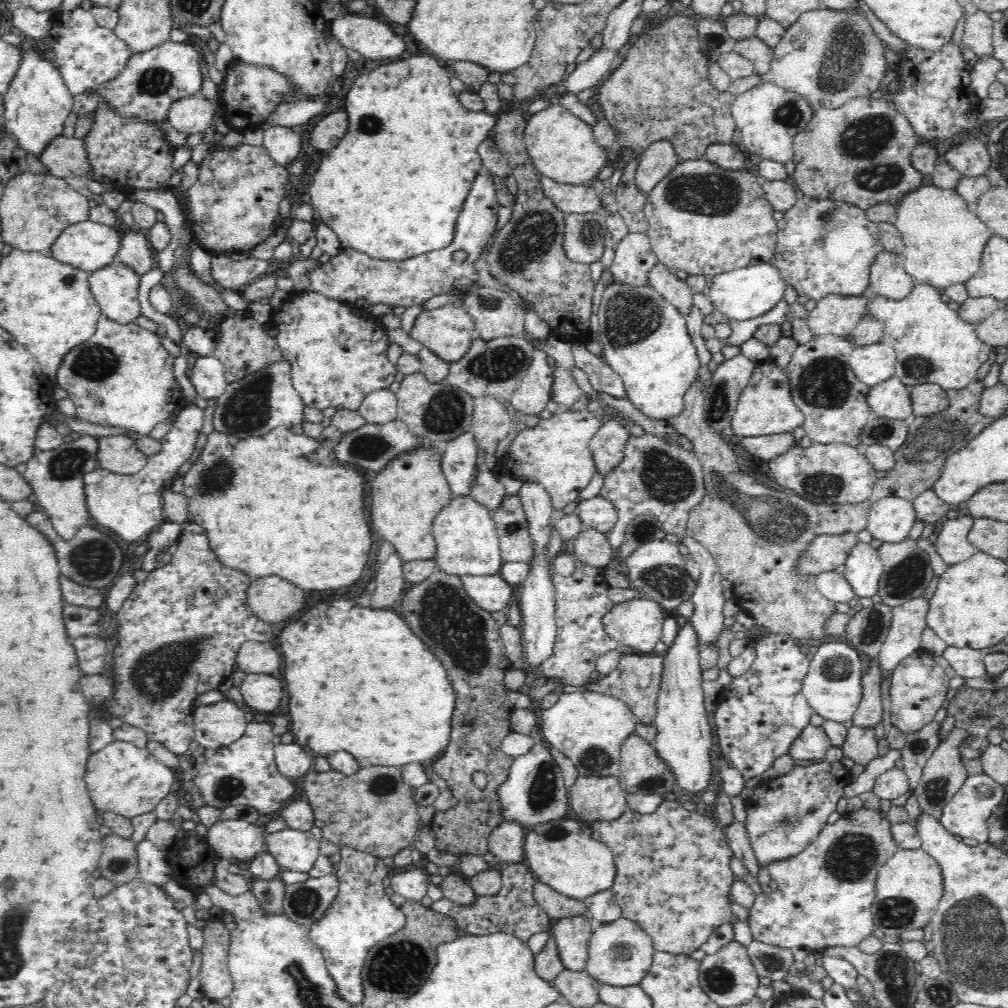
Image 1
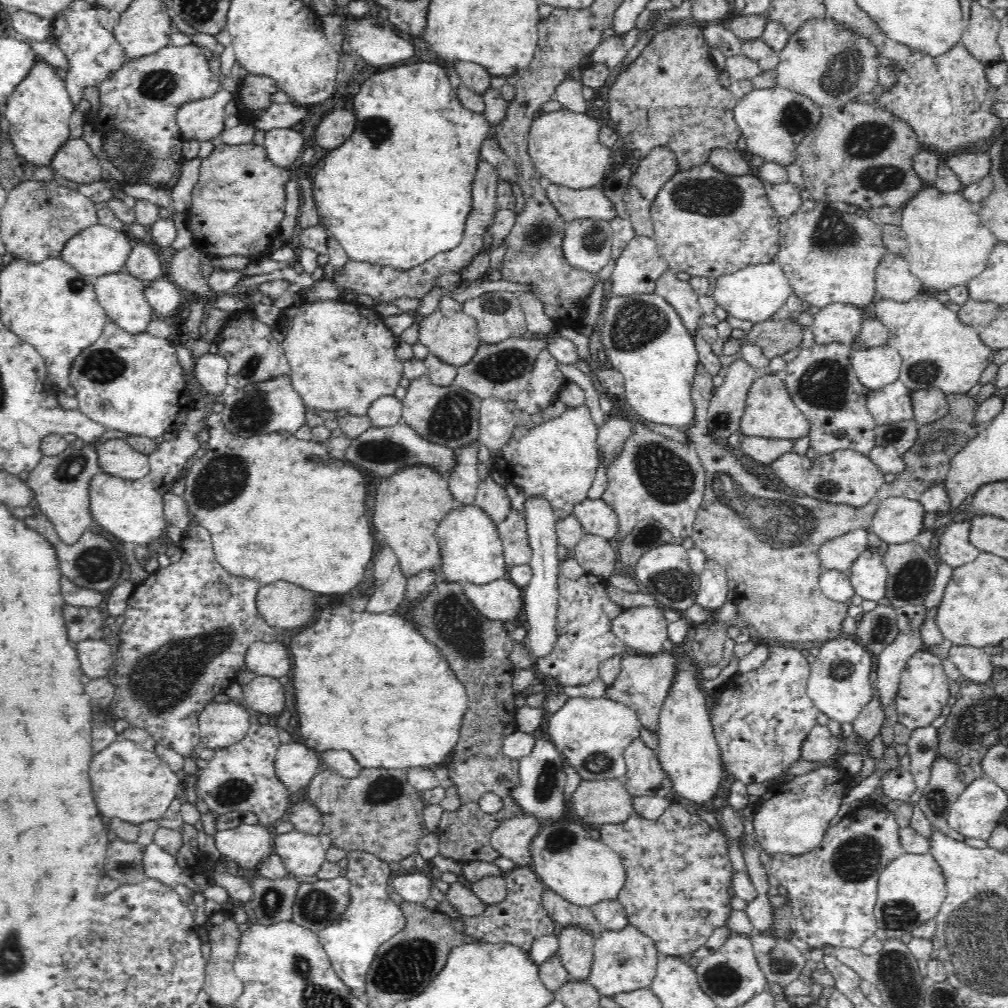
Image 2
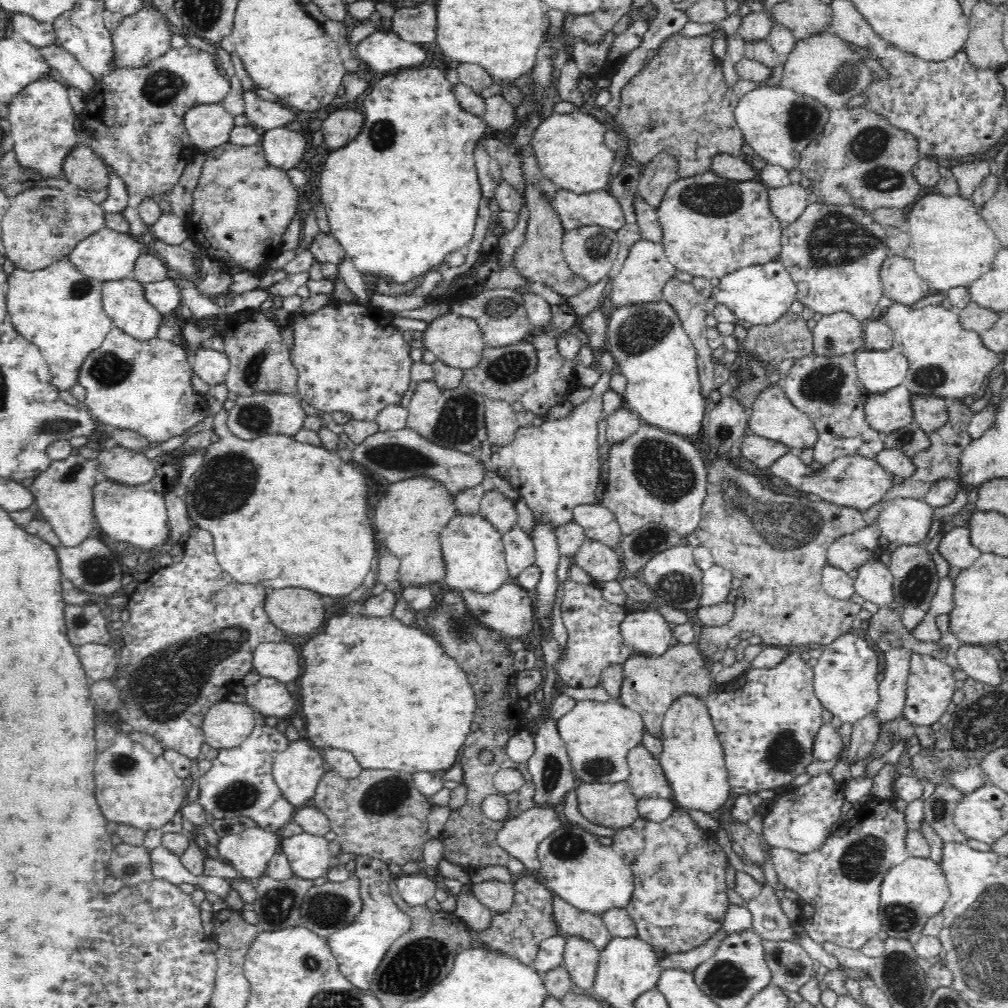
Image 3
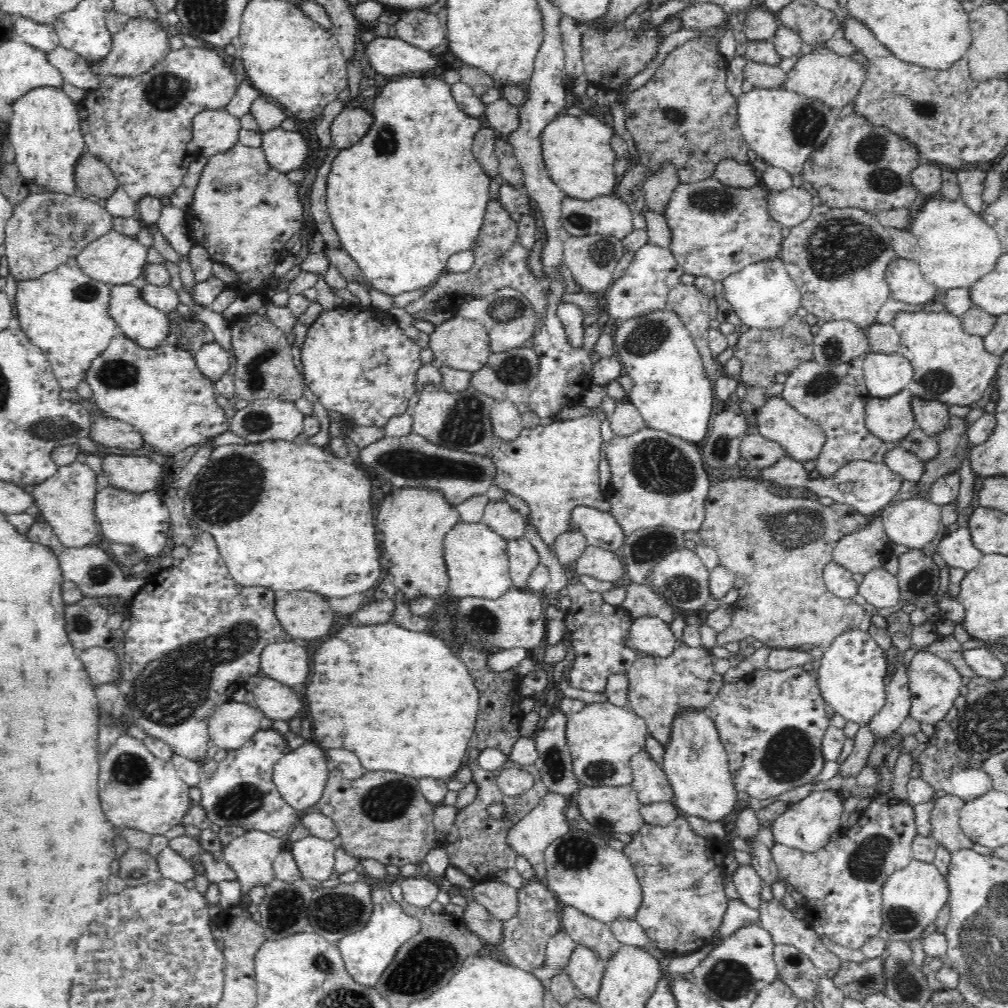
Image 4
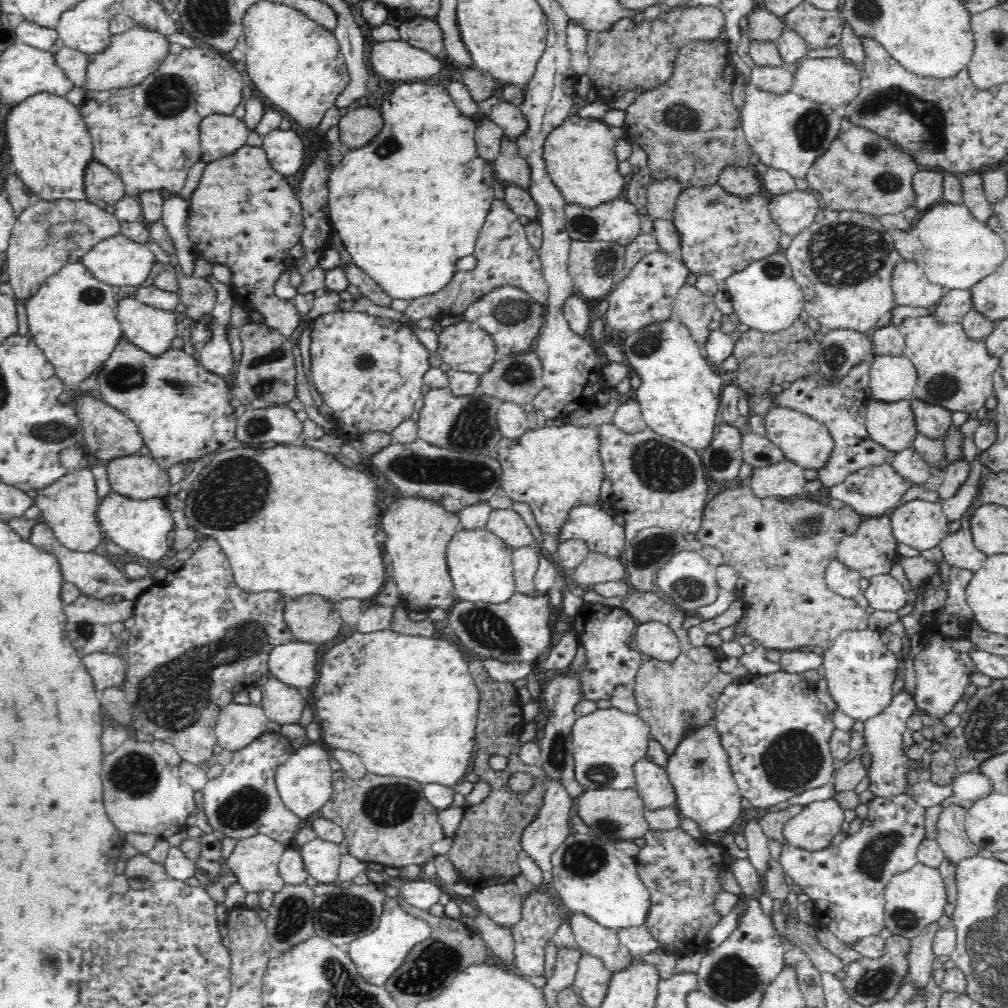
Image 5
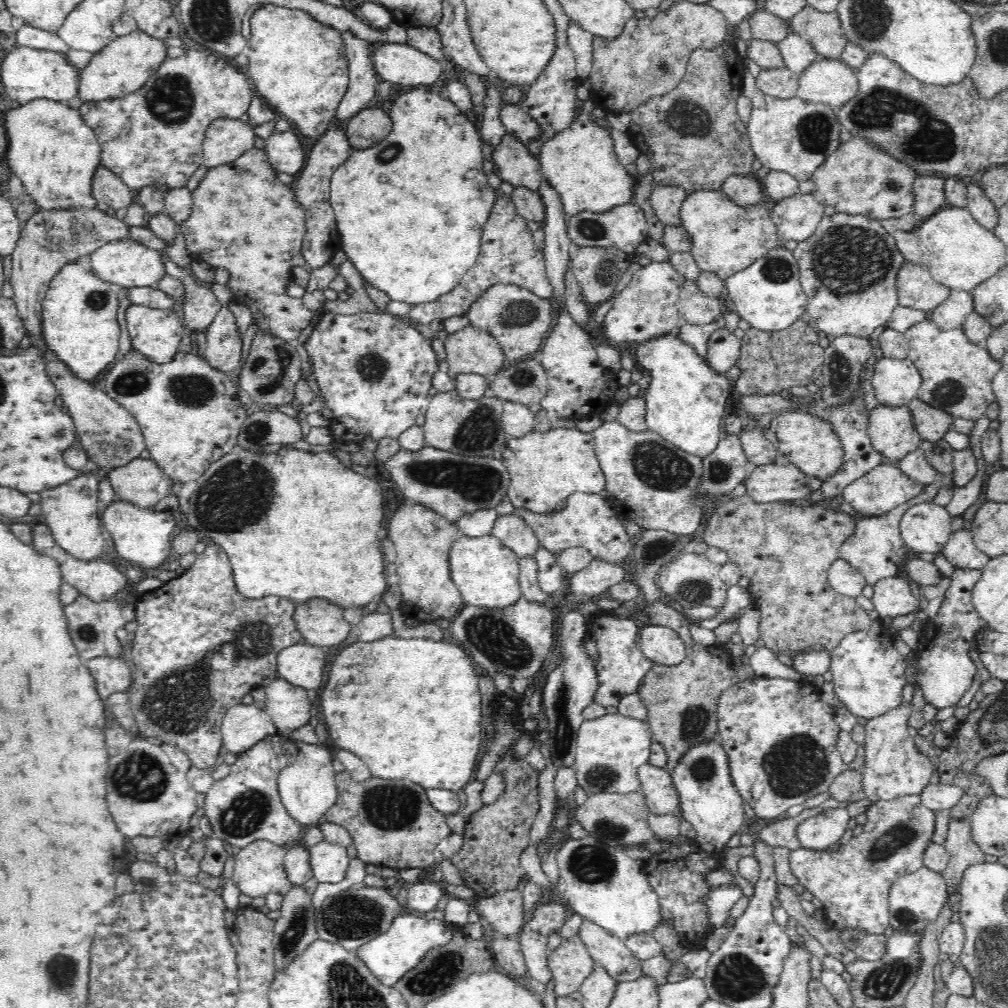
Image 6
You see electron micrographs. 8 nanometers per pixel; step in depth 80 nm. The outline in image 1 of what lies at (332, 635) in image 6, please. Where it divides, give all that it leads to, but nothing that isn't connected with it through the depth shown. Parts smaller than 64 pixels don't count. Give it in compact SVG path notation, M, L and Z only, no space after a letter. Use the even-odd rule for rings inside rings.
M276 575L252 577L245 594L248 608L272 624L296 618L306 607L304 590Z

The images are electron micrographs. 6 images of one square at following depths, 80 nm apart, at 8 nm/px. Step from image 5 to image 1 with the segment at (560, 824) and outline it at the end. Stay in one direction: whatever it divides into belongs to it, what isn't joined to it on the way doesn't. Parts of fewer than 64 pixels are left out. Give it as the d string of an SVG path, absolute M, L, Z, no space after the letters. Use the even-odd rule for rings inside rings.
M502 821L487 838L488 852L505 863L523 860L523 836L526 829L515 822Z

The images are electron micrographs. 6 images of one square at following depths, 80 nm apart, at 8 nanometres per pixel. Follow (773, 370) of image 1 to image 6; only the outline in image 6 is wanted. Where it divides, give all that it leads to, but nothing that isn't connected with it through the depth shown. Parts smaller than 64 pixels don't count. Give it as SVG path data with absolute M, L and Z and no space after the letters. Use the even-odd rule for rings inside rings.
M794 409L776 412L768 428L776 436L775 446L784 461L794 463L806 476L824 478L832 474L840 465L841 444L827 421Z

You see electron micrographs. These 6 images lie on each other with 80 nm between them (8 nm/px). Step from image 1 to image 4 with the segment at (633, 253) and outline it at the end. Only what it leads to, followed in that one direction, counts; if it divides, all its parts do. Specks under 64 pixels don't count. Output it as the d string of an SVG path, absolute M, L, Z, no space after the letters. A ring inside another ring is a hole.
M652 243L640 246L634 252L634 258L628 264L626 272L618 280L612 280L613 283L610 284L610 290L606 294L606 320L610 323L666 307L668 289L680 282L683 273L680 266L673 261L668 247Z

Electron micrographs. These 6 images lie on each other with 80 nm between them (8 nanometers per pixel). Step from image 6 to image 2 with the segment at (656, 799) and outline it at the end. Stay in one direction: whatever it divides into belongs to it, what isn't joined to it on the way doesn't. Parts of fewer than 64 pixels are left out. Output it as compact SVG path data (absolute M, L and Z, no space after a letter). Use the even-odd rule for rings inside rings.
M634 739L623 752L625 773L622 776L626 792L632 796L663 796L672 790L672 779L657 758L656 750Z

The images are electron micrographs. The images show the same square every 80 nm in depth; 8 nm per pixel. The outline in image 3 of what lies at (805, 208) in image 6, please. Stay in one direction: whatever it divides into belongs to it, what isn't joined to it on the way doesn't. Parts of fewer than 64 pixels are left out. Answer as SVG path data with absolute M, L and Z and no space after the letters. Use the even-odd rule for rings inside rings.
M788 184L780 188L766 187L772 213L780 222L792 222L808 205L809 192L802 184Z

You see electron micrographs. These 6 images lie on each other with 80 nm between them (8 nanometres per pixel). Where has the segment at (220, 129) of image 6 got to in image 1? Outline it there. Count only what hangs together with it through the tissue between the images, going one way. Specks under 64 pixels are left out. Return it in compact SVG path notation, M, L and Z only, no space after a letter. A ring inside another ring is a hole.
M188 95L170 103L167 120L178 132L204 133L211 125L215 111L220 107L219 95L213 100L202 96Z

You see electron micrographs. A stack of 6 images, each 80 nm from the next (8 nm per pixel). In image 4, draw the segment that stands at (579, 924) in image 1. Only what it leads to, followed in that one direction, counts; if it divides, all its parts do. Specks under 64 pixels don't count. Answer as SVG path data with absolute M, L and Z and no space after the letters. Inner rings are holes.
M576 943L569 954L567 973L571 981L586 998L594 1000L600 988L601 974L604 972L605 960L600 955L584 945Z

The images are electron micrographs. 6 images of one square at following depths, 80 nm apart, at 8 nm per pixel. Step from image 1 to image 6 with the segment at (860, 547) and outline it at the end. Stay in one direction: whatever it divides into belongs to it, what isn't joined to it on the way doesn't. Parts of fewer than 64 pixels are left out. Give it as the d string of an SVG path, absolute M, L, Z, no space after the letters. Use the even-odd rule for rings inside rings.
M882 578L873 584L872 604L881 618L898 617L918 610L918 600L912 594L908 582L902 578Z

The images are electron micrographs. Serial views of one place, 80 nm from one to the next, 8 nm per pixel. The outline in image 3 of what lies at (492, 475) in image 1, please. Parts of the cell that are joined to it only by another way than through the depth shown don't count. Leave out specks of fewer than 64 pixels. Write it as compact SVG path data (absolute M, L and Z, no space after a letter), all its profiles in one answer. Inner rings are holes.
M496 487L482 493L478 512L482 513L500 533L510 530L514 523L518 522L514 502L506 498Z

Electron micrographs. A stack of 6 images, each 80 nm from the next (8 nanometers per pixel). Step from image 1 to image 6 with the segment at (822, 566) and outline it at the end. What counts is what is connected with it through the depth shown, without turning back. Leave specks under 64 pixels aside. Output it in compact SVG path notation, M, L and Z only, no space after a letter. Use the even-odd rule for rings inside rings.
M937 480L924 487L924 492L912 498L908 502L897 506L878 517L864 516L857 526L854 534L840 546L840 559L848 562L848 565L856 568L867 581L868 584L874 584L882 578L898 577L899 573L908 560L908 547L904 545L904 541L900 537L900 517L903 512L906 512L910 506L922 502L932 502L939 493L943 485L943 481Z

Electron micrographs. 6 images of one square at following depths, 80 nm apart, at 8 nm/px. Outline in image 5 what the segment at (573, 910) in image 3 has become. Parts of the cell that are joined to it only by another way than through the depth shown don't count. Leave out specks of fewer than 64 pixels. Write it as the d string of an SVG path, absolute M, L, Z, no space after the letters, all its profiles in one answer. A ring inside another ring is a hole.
M572 911L567 922L580 950L598 956L610 972L632 960L629 950L619 941L614 929L578 911Z

